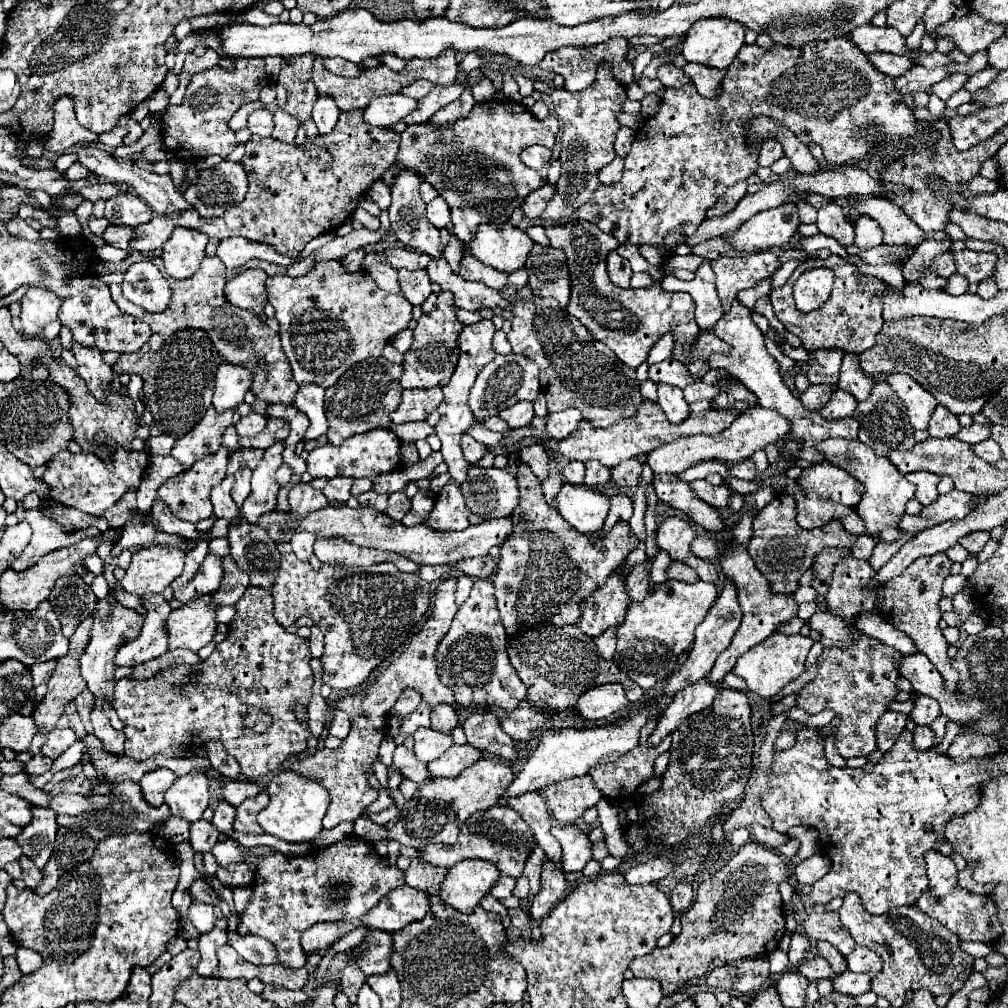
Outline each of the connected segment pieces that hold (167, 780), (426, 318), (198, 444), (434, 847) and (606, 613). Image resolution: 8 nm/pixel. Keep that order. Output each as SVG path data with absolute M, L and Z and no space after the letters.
M155 769L151 773L147 773L139 785L143 789L143 795L145 799L151 803L151 805L161 805L163 803L163 797L165 797L165 791L169 789L169 785L173 785L173 781L177 779L177 775L169 769Z
M445 291L431 293L421 307L423 307L423 315L417 321L417 327L413 329L413 345L403 359L403 369L405 369L401 377L403 389L443 387L449 383L457 365L457 333L461 331L463 325L455 319L453 313L455 303L451 293Z
M213 407L207 409L205 417L185 435L177 441L177 445L171 451L171 457L175 457L183 471L191 469L195 461L203 459L205 455L211 455L221 447L221 433L231 425L233 413L213 413Z
M491 807L487 811L475 813L465 823L459 825L459 839L455 845L431 843L419 849L419 859L429 865L447 869L463 859L483 859L497 865L497 869L501 869L503 875L519 877L523 873L525 857L529 855L529 849L533 849L533 841L535 841L533 833L519 813L515 813L511 807Z
M617 571L605 581L599 593L585 599L581 605L579 627L589 637L599 637L609 627L619 627L625 621L629 607L629 597L625 593L625 579L617 577Z

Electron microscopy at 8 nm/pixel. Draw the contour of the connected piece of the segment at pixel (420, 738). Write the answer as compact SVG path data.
M419 727L419 729L415 731L413 739L415 739L413 753L415 753L415 757L417 757L421 763L435 761L437 757L441 757L441 755L453 745L451 735L437 733L437 731L425 729L425 727Z

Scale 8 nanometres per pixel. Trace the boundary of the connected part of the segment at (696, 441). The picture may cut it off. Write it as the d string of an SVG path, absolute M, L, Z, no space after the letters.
M759 405L753 409L747 409L745 413L741 413L729 429L725 429L723 433L719 433L717 437L711 435L691 435L685 437L681 441L673 441L673 443L665 443L657 449L653 449L647 455L647 463L651 467L653 473L671 473L671 475L679 475L681 471L685 471L691 465L697 465L701 461L725 461L725 463L739 463L747 457L751 457L751 453L755 449L763 449L767 443L775 443L779 437L783 437L789 431L789 421L785 421L785 417L769 411L769 409L761 409Z

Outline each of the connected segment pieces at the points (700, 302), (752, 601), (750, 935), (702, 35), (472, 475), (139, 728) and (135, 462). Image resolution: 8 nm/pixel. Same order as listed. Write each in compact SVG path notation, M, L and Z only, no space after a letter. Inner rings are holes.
M703 263L701 269L695 271L691 281L681 281L673 275L663 277L659 281L665 291L685 291L695 301L695 321L701 331L711 331L723 315L717 291L715 291L715 273L709 263Z
M721 553L721 567L725 577L733 577L741 589L741 607L743 607L743 621L739 631L733 637L733 643L717 657L711 673L709 673L709 681L711 683L723 683L725 673L731 671L733 663L737 661L737 657L741 657L747 649L755 647L757 643L765 641L769 635L773 635L783 623L789 623L791 619L797 617L797 603L795 597L789 593L773 593L769 587L769 581L765 579L763 573L759 573L759 569L755 567L753 559L749 557L749 553L733 553L733 557L725 557L725 553Z
M745 843L713 877L697 887L693 905L679 917L683 931L671 945L657 947L649 955L631 961L633 975L639 979L657 979L663 995L673 995L689 979L703 977L713 961L725 965L747 957L769 957L785 933L783 901L777 885L789 877L791 869L781 855L767 851L759 843Z
M723 17L699 19L683 39L683 57L693 63L725 69L745 43L745 25Z
M471 467L467 473L465 483L461 483L461 493L465 495L467 507L475 513L481 515L483 519L499 519L499 517L509 517L511 511L517 505L517 481L507 469L497 469L497 467Z
M251 585L243 593L243 597L237 601L237 613L227 627L229 627L229 635L221 643L217 643L209 659L197 665L169 667L165 671L159 671L155 677L149 677L143 681L137 681L131 677L117 681L113 707L119 719L125 723L123 727L123 733L127 737L125 757L133 761L145 761L155 755L177 757L177 749L181 747L203 749L209 741L221 741L225 751L237 759L237 763L241 765L241 773L245 777L261 779L273 769L277 769L289 755L295 755L307 749L309 729L307 725L301 725L291 711L293 699L307 705L311 697L313 673L309 667L311 655L309 655L307 639L285 633L285 629L277 623L273 615L271 593L265 593L263 589L257 589ZM251 707L257 707L269 713L273 719L271 727L265 729L263 733L257 733L255 729L245 725L247 709Z
M109 447L109 451L115 451L111 465L103 463L95 453L77 453L76 455L69 451L57 453L57 457L49 461L49 467L43 475L45 483L53 489L53 499L67 507L75 507L83 513L101 515L103 511L113 507L129 487L133 485L137 487L149 465L147 453L145 451L125 451L117 447Z

